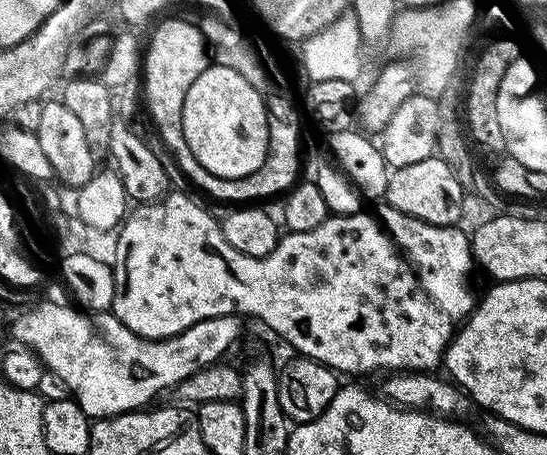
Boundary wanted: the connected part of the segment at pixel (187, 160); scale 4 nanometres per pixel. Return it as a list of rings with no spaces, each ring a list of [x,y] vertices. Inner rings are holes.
[[[273,110],[268,120],[268,152],[264,158],[264,164],[252,175],[244,179],[223,180],[206,170],[190,153],[190,145],[178,145],[175,143],[170,148],[170,155],[176,158],[176,163],[205,191],[216,199],[225,199],[228,205],[248,205],[253,201],[264,201],[271,195],[283,196],[297,182],[296,174],[300,171],[300,122],[302,115],[299,110],[293,115],[279,115]]]

